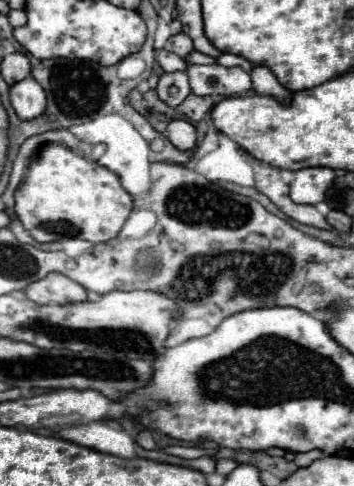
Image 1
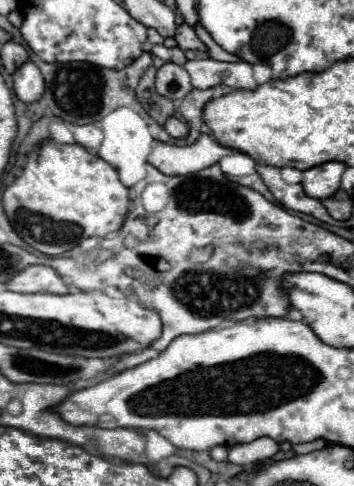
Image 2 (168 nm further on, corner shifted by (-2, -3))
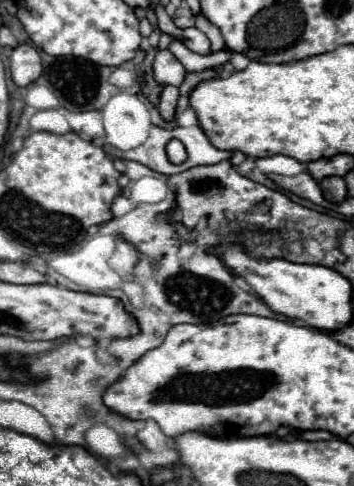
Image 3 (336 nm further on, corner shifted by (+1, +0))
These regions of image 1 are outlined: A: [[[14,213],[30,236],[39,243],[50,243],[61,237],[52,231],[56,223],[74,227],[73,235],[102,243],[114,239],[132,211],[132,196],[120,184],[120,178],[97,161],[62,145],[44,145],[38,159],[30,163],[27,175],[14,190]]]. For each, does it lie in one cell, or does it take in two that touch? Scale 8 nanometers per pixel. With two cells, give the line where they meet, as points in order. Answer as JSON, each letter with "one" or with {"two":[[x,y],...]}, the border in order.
{"A":"one"}

